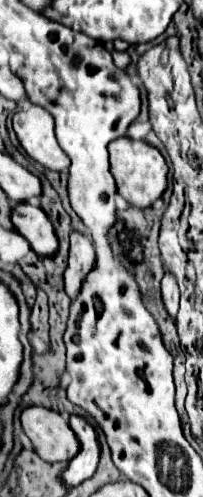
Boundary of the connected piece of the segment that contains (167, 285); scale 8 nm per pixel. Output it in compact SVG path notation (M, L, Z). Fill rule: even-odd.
M165 270L165 276L161 280L161 292L163 292L163 304L167 312L175 318L179 310L179 286L177 286L177 280L173 278L173 272L169 270Z

